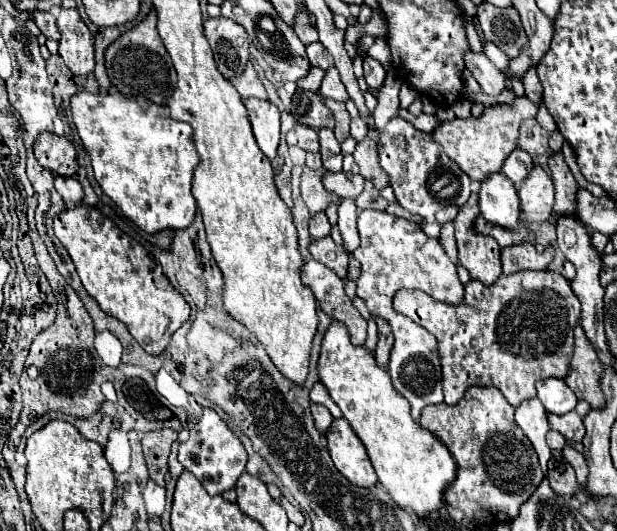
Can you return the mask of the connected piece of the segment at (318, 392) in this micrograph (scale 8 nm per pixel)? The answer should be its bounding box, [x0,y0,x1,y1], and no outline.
[311,382,341,418]

